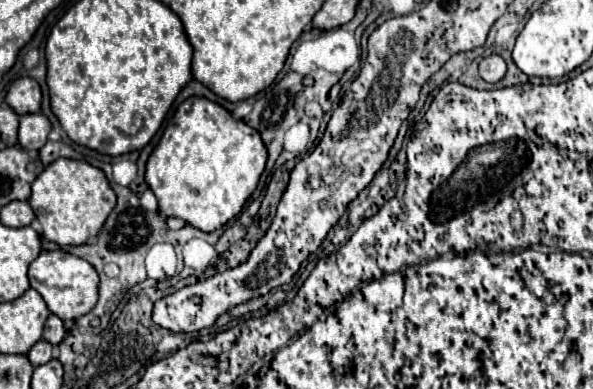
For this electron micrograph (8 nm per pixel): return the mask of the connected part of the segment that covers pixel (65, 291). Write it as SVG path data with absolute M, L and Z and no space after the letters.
M40 252L40 256L28 268L30 286L44 298L48 310L62 320L78 320L88 314L98 300L98 274L82 258L74 258L68 252Z

